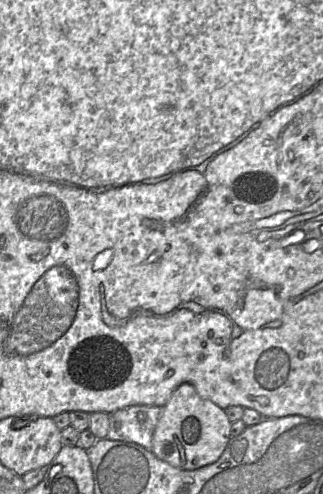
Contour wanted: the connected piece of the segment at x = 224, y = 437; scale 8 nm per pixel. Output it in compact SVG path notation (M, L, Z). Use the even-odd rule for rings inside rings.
M189 383L179 385L162 408L153 434L152 452L159 459L183 470L196 470L216 462L231 437L231 422L225 411L201 397Z

